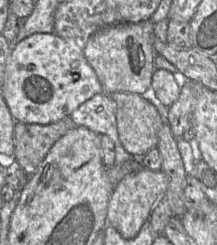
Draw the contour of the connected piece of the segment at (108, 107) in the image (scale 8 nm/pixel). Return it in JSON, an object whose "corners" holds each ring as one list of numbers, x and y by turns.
{"corners":[[99,93,81,104,70,114,77,126,85,126,97,134,108,135,115,144,115,164,124,163,134,156,123,147,116,120,116,103,108,93]]}

